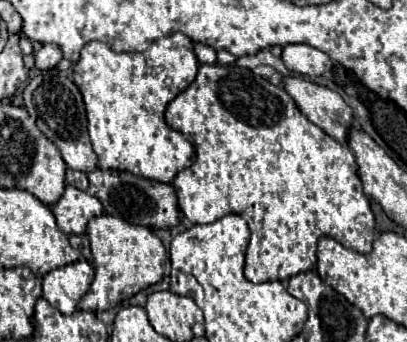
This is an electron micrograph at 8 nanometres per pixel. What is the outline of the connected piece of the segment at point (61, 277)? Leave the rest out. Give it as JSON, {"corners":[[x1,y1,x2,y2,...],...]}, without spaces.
{"corners":[[86,260,56,268,42,278,44,298,62,314,74,314,80,298,88,292,94,280,94,268]]}

